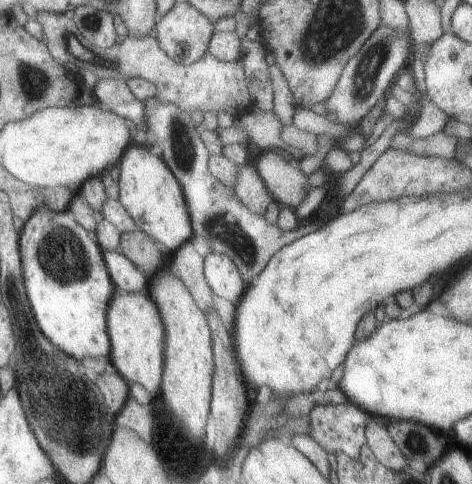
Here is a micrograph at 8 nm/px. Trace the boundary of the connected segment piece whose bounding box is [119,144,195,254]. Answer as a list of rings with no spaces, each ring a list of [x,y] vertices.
[[[133,144],[121,160],[119,182],[121,182],[123,206],[135,218],[139,230],[143,230],[147,236],[153,236],[155,240],[159,240],[161,246],[165,248],[165,252],[169,252],[169,254],[179,250],[183,246],[183,242],[189,242],[191,234],[195,234],[195,230],[191,230],[191,226],[189,226],[191,216],[187,216],[189,208],[185,206],[187,200],[183,200],[185,194],[181,194],[183,188],[179,188],[181,184],[173,176],[175,174],[171,172],[171,168],[167,168],[167,164],[163,160],[151,156],[147,146]]]

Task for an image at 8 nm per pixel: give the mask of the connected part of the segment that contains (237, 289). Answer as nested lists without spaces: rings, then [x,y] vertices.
[[[209,252],[203,260],[203,276],[215,296],[225,298],[235,306],[241,302],[247,284],[227,254]]]

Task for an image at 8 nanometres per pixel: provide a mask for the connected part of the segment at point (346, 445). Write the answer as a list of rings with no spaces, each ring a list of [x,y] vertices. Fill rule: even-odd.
[[[349,404],[337,406],[315,406],[309,412],[311,432],[309,436],[325,450],[325,452],[345,452],[345,456],[359,460],[361,448],[367,444],[365,430],[375,418]]]

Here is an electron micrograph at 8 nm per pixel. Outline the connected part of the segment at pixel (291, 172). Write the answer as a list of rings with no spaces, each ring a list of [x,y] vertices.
[[[265,152],[257,158],[255,168],[279,208],[285,206],[295,210],[297,204],[301,204],[305,194],[311,190],[311,186],[307,184],[307,176],[299,172],[297,158],[285,162],[281,156]]]

